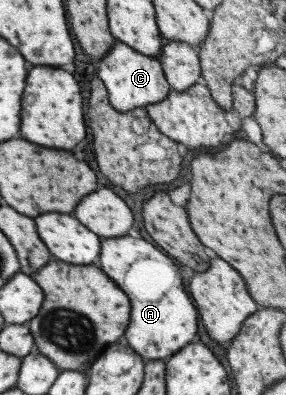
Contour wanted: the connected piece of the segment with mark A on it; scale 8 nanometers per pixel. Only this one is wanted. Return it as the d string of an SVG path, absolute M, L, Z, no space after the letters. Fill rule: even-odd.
M108 238L100 242L100 256L98 256L100 270L120 286L120 290L128 296L130 300L130 322L128 328L124 330L124 338L128 340L128 346L144 358L150 360L162 360L190 344L190 340L196 340L197 311L194 307L187 290L182 286L182 280L178 276L177 264L174 264L170 258L166 258L160 250L156 250L152 244L140 240L140 238Z

